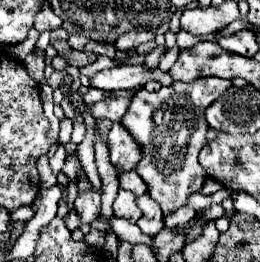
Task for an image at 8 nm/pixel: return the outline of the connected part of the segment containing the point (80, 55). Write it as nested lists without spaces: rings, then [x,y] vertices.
[[[64,40],[54,42],[54,48],[58,50],[58,54],[60,54],[60,56],[70,64],[70,66],[76,66],[76,68],[88,66],[88,64],[92,64],[92,62],[98,58],[98,56],[92,54],[92,52],[78,52],[78,50],[70,48]]]

